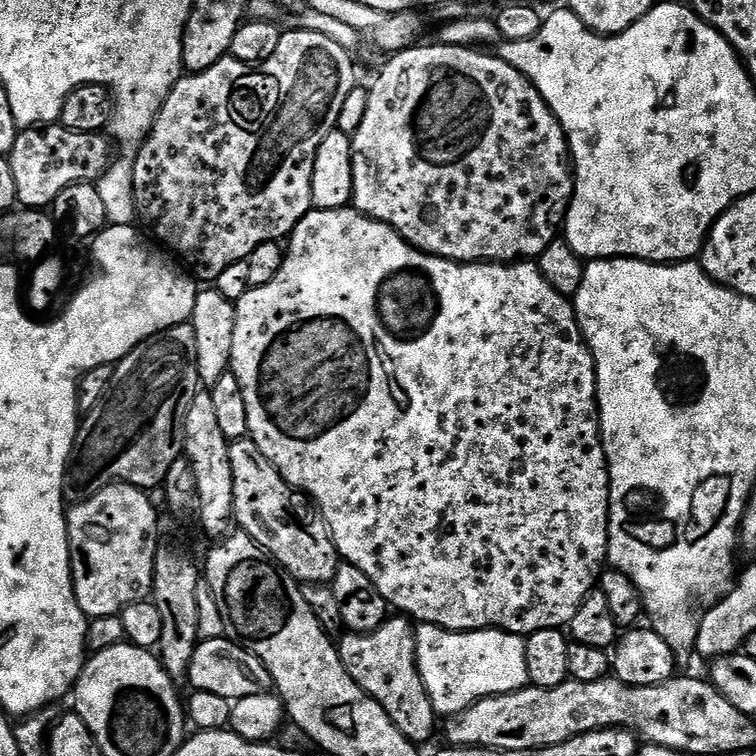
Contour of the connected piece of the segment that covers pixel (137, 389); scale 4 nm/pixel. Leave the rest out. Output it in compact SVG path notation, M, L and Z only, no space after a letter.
M191 323L176 324L154 334L112 369L110 386L102 394L94 410L83 413L76 430L76 441L68 469L64 475L64 498L69 505L80 504L108 484L129 484L145 490L159 489L174 462L184 451L184 419L190 402L201 387L196 361L196 343Z

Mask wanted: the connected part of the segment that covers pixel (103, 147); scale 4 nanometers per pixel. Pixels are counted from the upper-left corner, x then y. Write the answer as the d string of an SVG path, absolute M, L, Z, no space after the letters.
M59 122L17 131L14 146L7 154L14 174L17 205L24 210L48 210L66 186L99 181L112 156L114 160L113 145L110 140L108 145L106 137L99 132L78 134L74 130L66 130Z

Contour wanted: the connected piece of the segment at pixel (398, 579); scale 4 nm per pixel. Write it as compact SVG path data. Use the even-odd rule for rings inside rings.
M351 206L338 210L313 210L300 219L292 235L287 237L282 270L278 270L278 275L272 281L266 282L266 286L249 288L243 298L235 301L235 305L234 350L230 370L238 378L238 386L242 386L242 398L246 398L248 436L256 443L262 455L280 471L281 478L291 484L293 489L311 498L314 504L316 499L315 507L324 523L328 525L328 531L332 533L332 541L341 561L358 566L358 570L362 570L362 574L366 574L366 578L370 578L370 582L378 586L378 594L386 598L388 605L395 611L396 608L400 611L397 613L420 624L433 624L445 632L477 632L483 628L499 628L501 632L513 632L515 636L526 638L538 630L563 629L571 625L578 606L597 587L600 573L606 568L610 478L604 445L600 442L600 417L596 407L596 367L592 361L592 354L584 342L580 324L576 321L573 301L558 294L558 290L554 290L554 286L550 286L550 282L542 278L539 263L460 264L457 260L446 260L419 252L417 248L407 244L390 226L371 220L369 216L363 216Z

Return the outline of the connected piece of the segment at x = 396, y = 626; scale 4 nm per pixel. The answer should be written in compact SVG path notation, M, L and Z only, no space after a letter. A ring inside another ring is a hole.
M389 618L384 625L373 632L348 632L338 640L338 651L342 658L342 666L362 686L386 714L390 714L390 722L402 730L407 740L417 746L437 735L438 717L430 702L430 694L422 682L422 674L416 665L416 634L413 625L407 619Z

